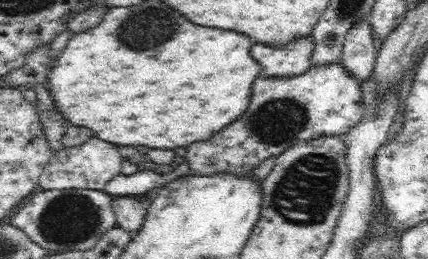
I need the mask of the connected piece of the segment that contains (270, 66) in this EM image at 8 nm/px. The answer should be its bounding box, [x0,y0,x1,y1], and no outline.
[252,35,314,77]

